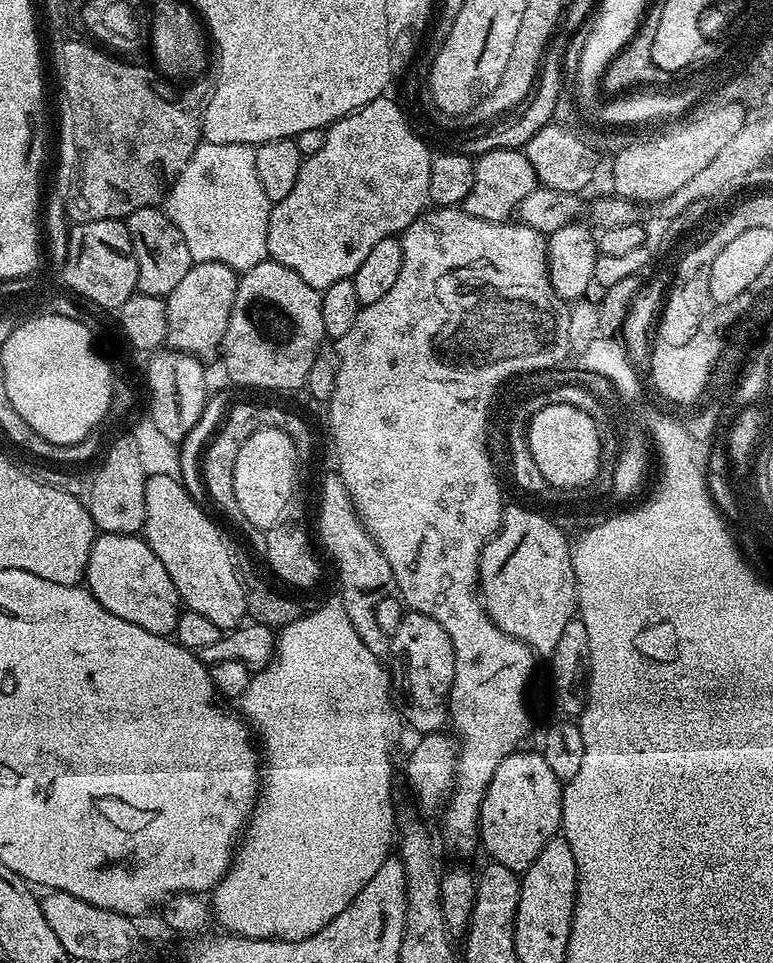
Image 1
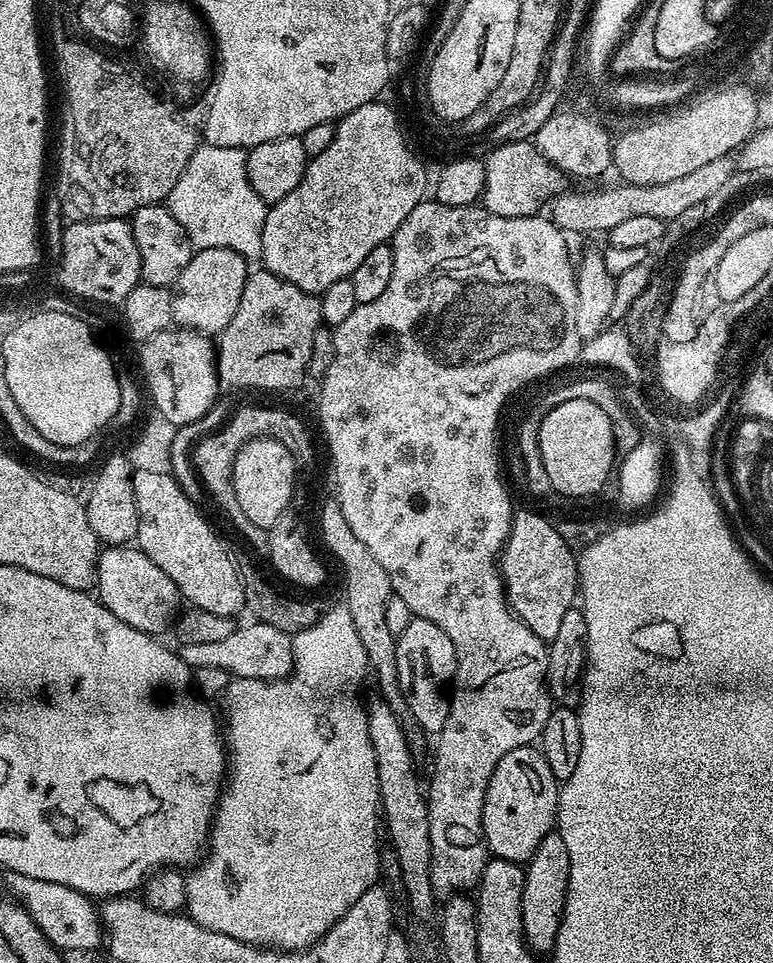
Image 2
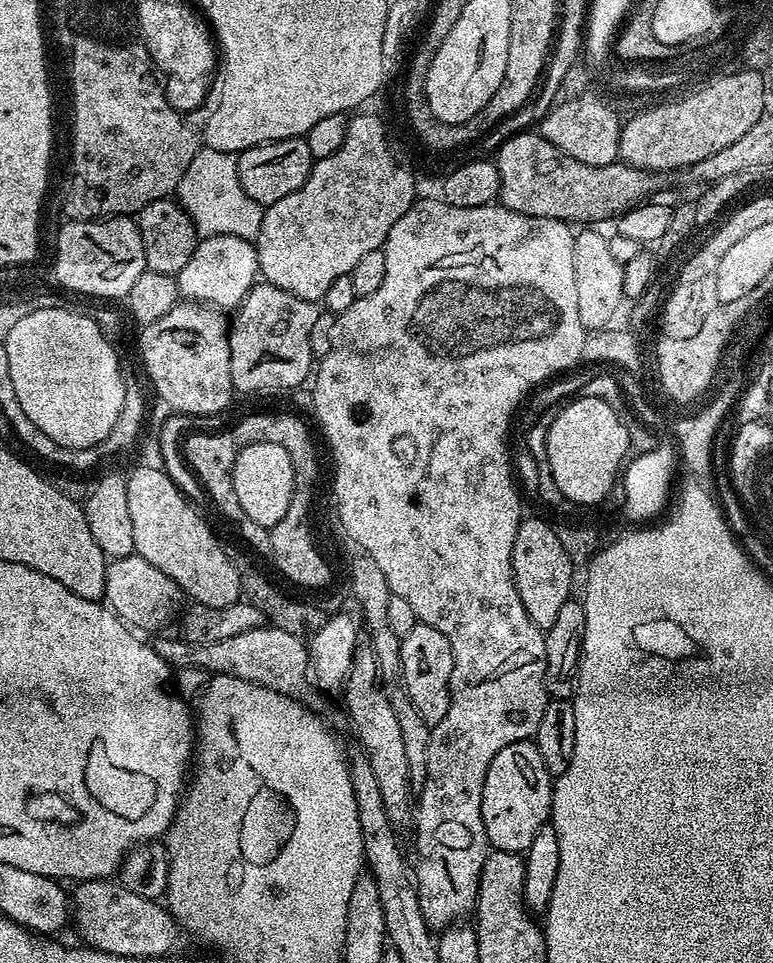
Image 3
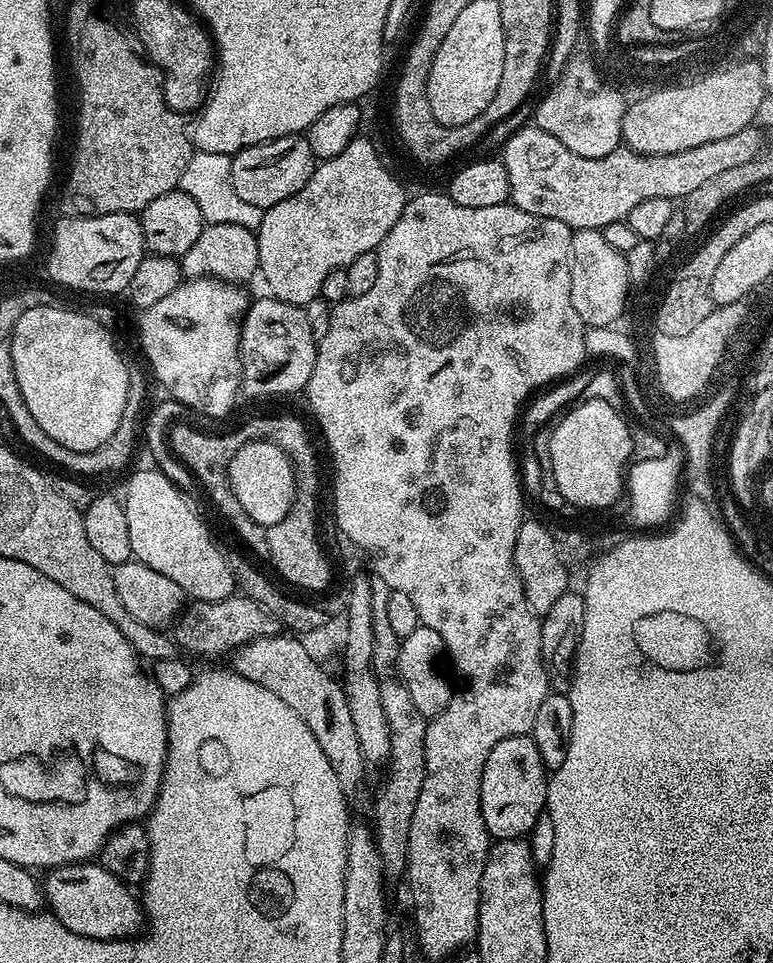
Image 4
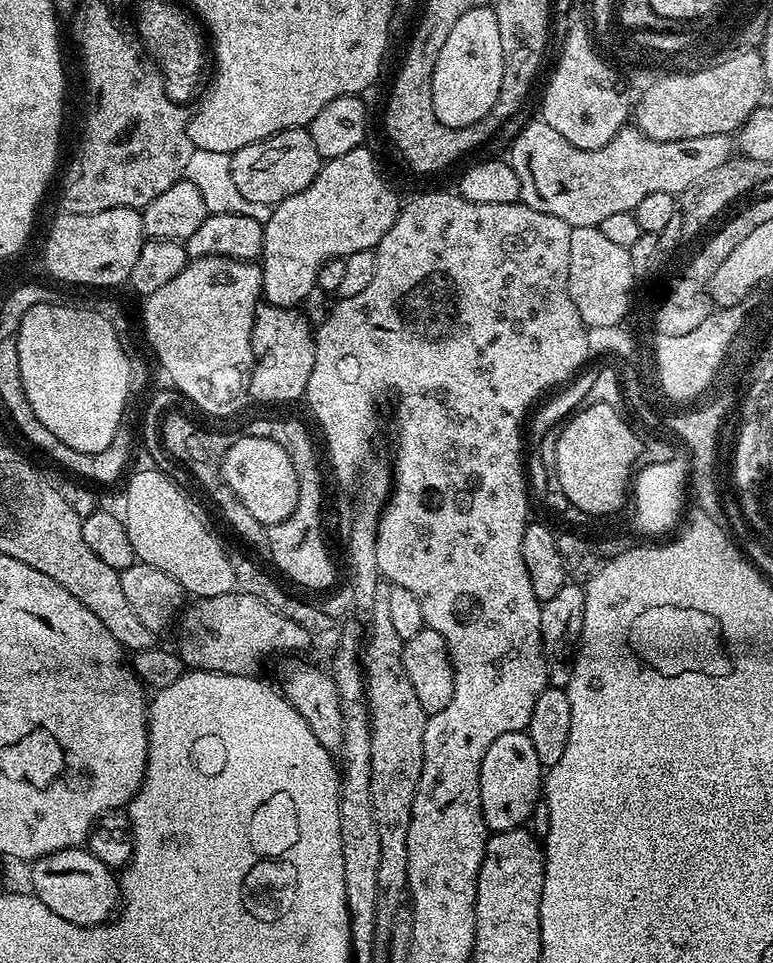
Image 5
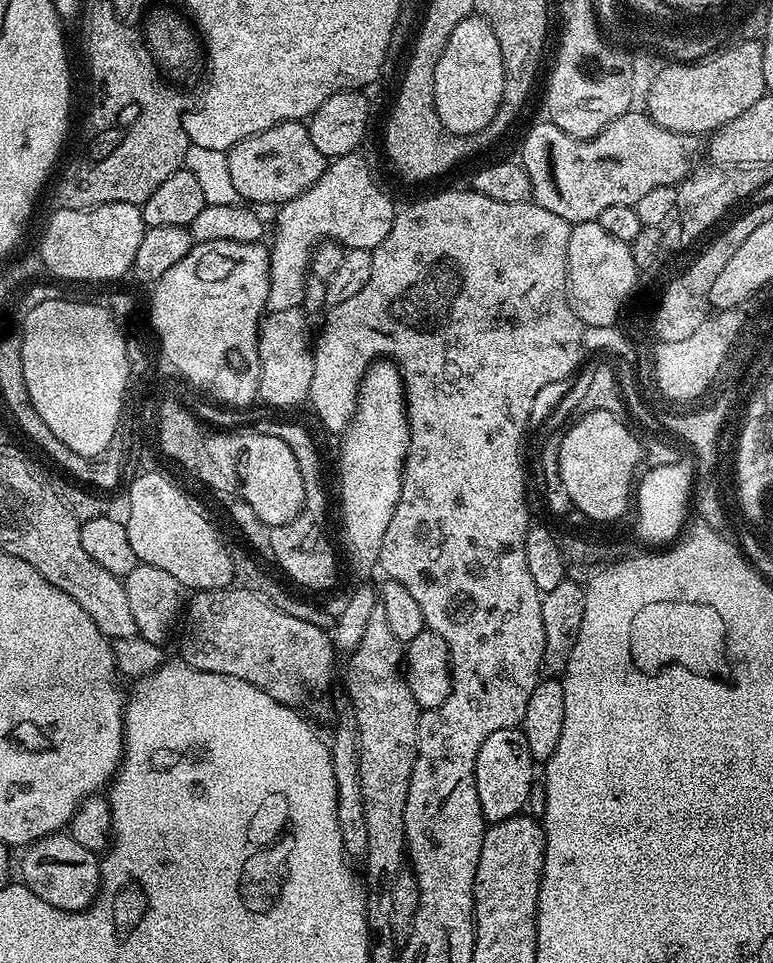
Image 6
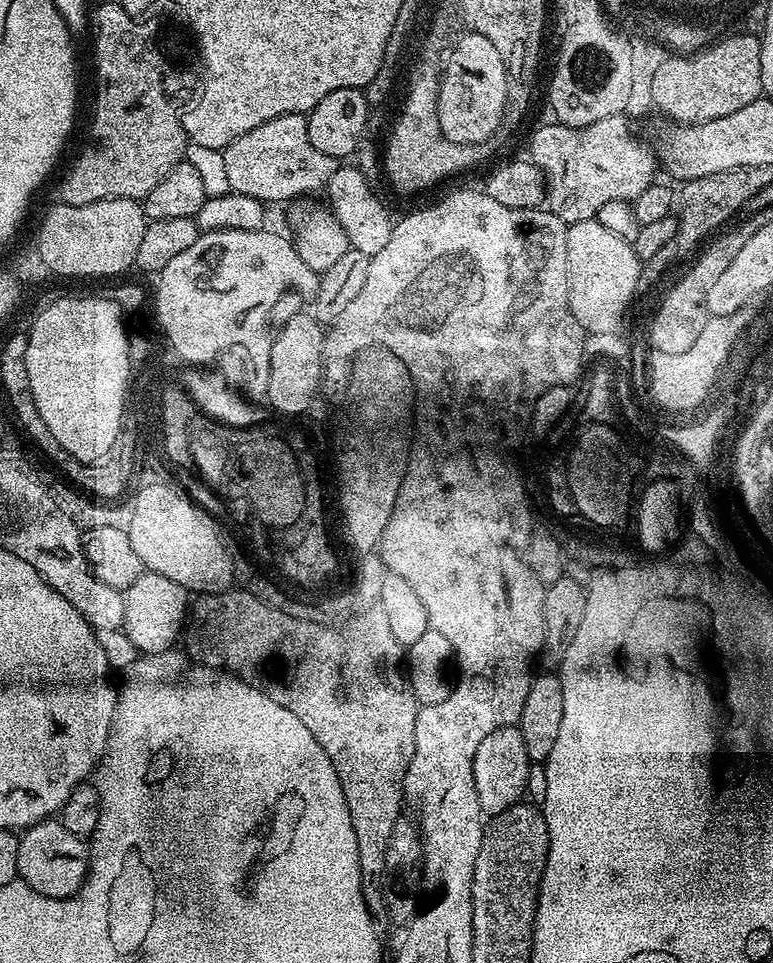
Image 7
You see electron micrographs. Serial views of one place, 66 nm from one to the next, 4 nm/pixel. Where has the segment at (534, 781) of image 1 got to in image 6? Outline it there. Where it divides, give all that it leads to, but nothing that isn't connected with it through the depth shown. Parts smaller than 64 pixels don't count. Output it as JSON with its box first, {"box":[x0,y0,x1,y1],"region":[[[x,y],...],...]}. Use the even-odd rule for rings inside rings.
{"box":[474,728,534,824],"region":[[[520,728],[494,730],[494,734],[490,734],[486,742],[482,742],[482,750],[478,750],[474,778],[478,802],[488,824],[496,824],[511,816],[521,815],[527,809],[528,795],[534,783],[532,767],[534,761],[530,746],[526,746],[526,738]]]}

